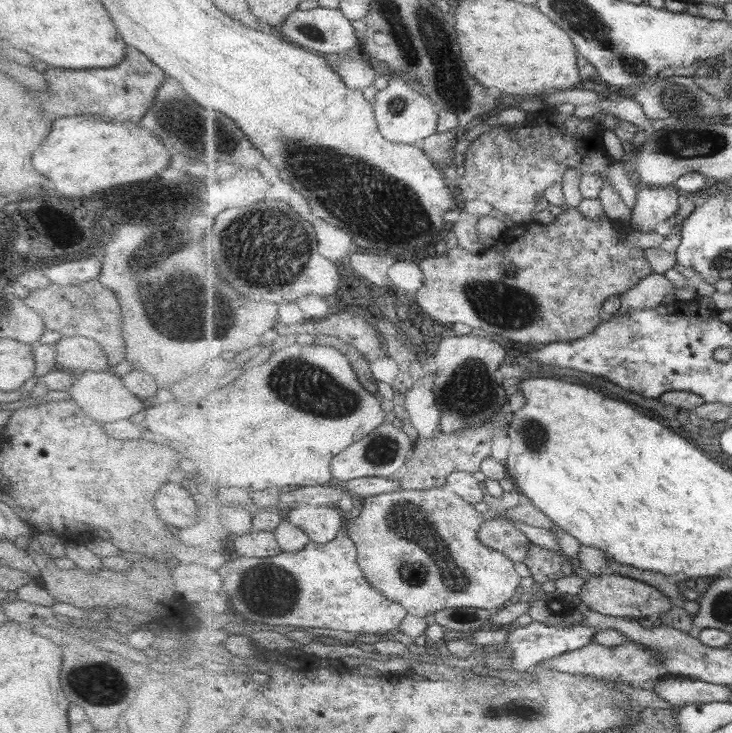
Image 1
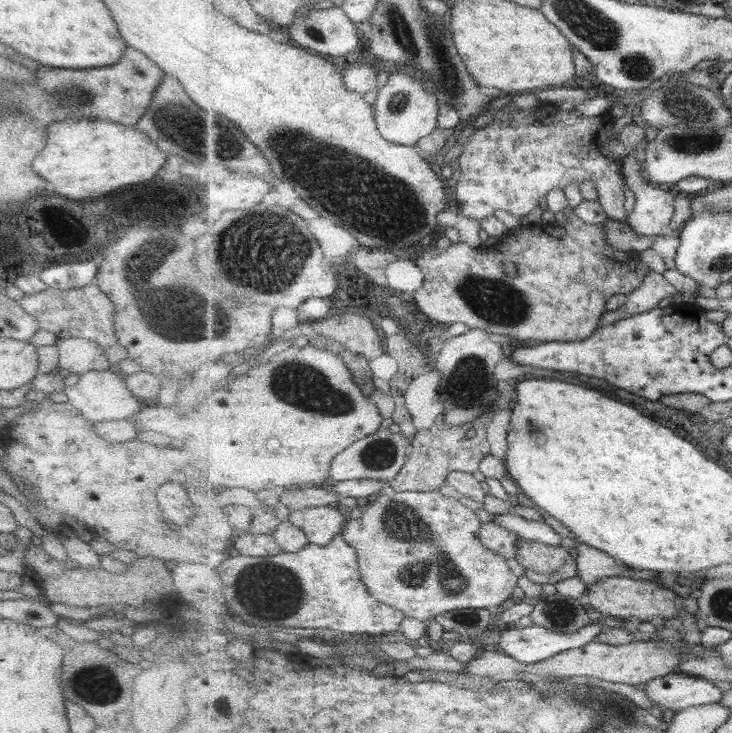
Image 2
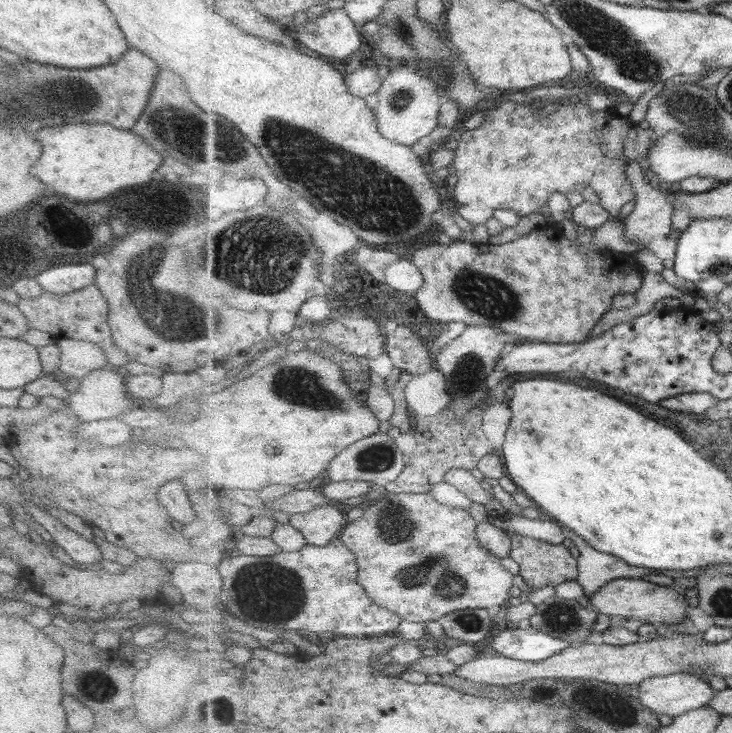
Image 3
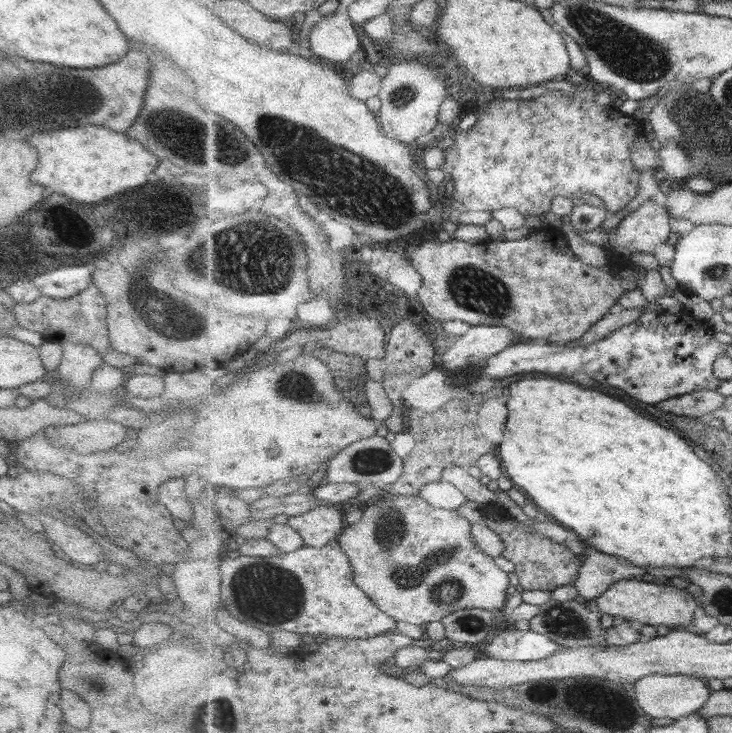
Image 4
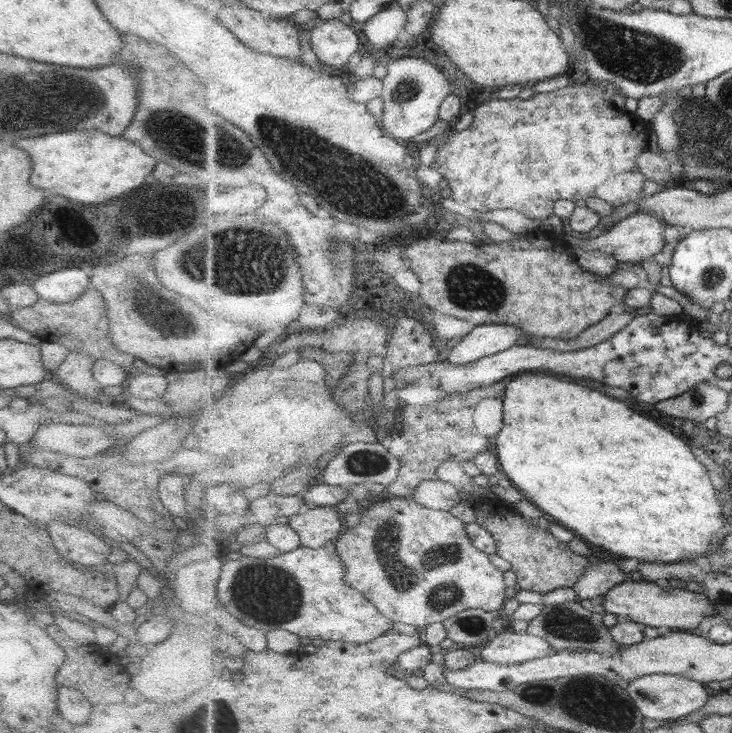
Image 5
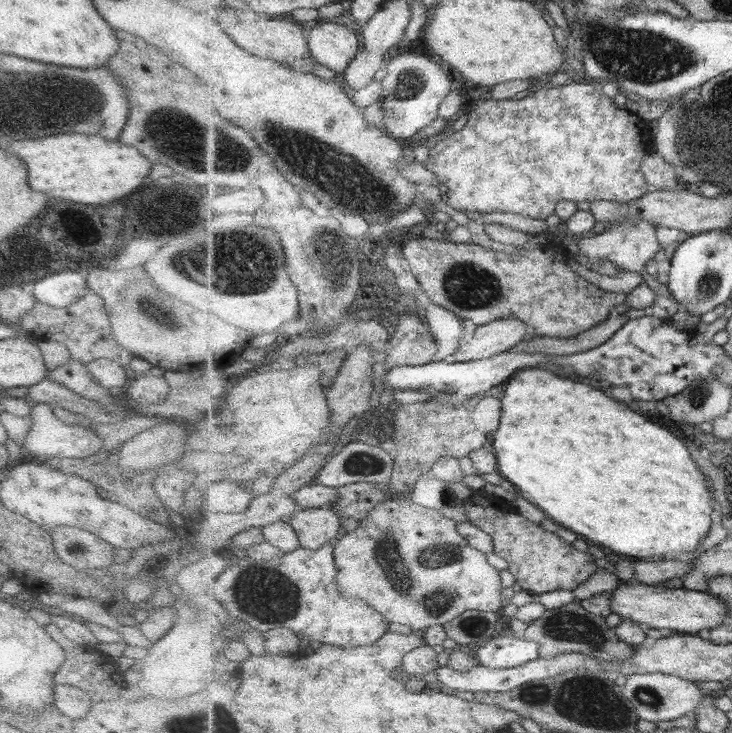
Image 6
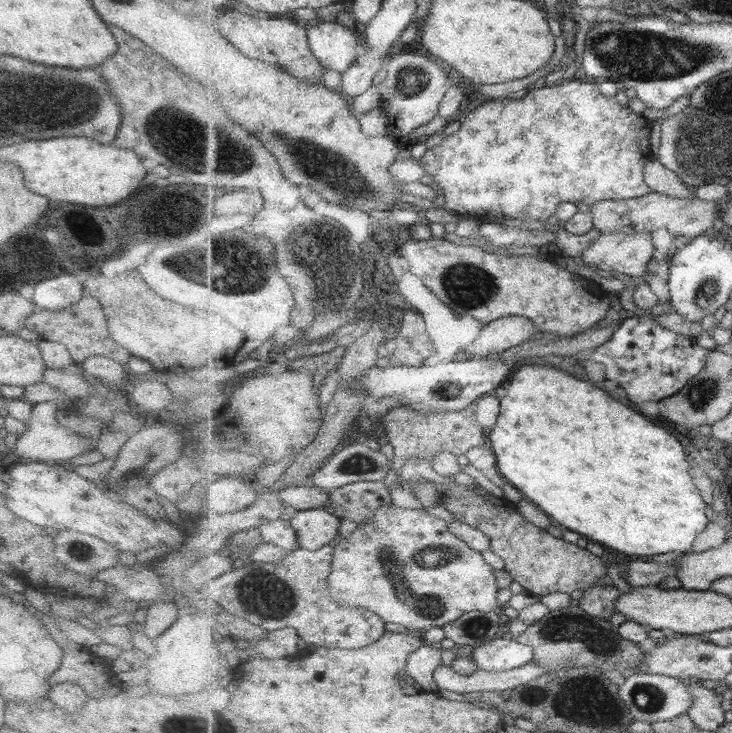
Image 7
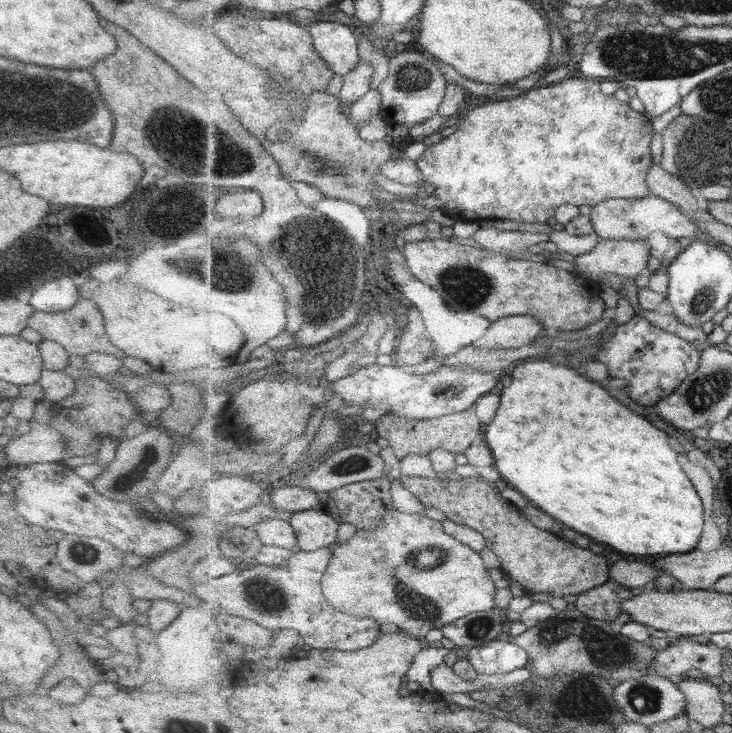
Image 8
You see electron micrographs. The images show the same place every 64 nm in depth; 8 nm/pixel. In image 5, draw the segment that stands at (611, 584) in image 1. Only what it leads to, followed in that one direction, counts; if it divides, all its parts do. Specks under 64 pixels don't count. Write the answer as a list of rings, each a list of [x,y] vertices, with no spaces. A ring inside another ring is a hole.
[[[626,581],[615,586],[605,595],[605,610],[607,613],[627,616],[631,621],[641,626],[661,628],[667,626],[671,630],[686,631],[697,628],[705,617],[715,617],[713,602],[706,594],[699,594],[679,588],[669,588],[660,582]]]

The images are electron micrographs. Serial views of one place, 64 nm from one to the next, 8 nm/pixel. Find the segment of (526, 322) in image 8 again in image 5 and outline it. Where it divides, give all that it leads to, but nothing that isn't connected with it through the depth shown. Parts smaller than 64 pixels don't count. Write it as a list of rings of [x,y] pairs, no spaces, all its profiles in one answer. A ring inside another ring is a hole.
[[[509,324],[476,326],[463,342],[453,348],[447,360],[457,366],[480,361],[483,357],[496,355],[517,345],[521,334],[521,328]]]

